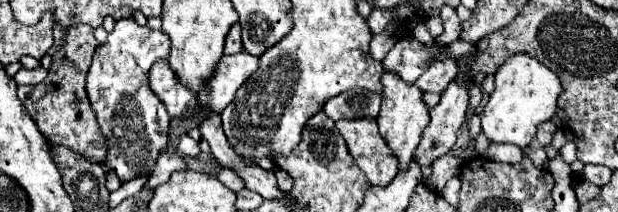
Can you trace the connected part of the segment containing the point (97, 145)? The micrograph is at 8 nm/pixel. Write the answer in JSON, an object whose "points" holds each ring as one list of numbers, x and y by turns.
{"points":[[77,24,75,28,69,28,65,44,55,54,47,78,37,86,19,86,19,100,23,102,23,106,27,108,31,118,37,122,39,130,53,144,63,144,63,146,87,156,91,162,101,164,107,156,107,144,97,126,95,112,91,110,87,92,85,92,85,76,89,72,95,46,97,46,97,40,93,38,91,26]]}

